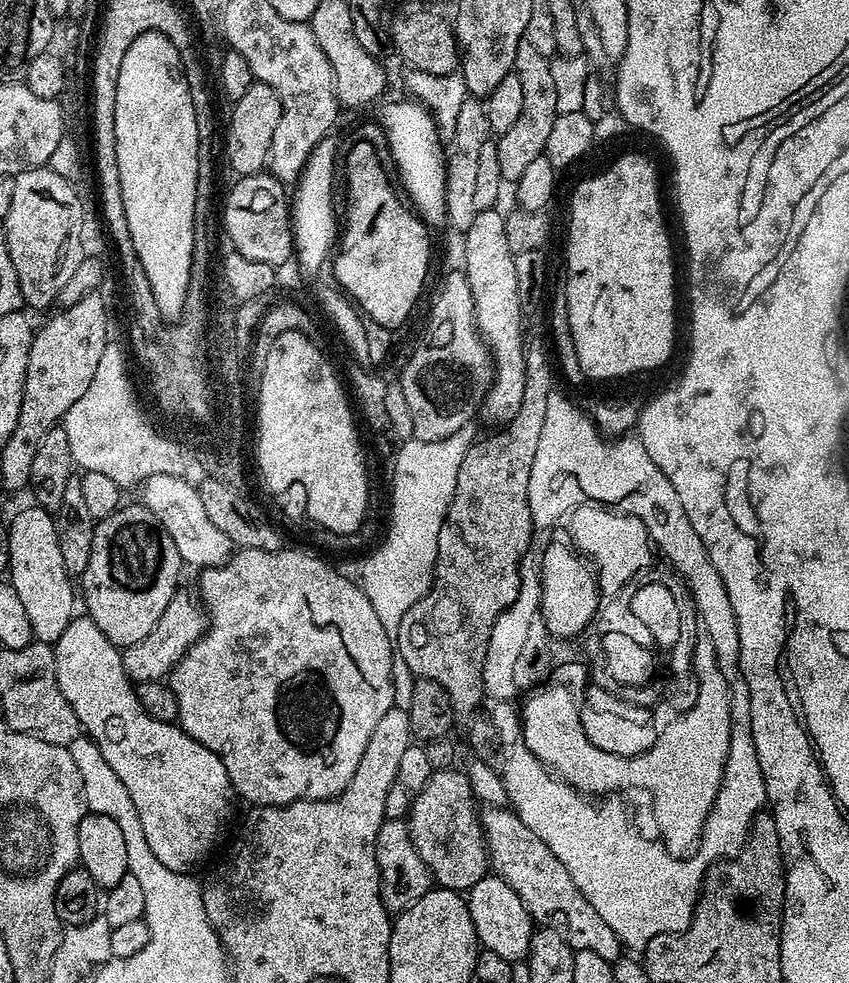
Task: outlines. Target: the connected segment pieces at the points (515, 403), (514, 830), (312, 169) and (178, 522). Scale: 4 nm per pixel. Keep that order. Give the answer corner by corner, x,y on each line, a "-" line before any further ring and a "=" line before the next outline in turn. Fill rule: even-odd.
496,208
477,211
470,230
463,233
464,264
462,270
470,282
474,298
476,330
480,333
488,355
492,357
492,385
480,404
479,419
494,426
505,426
518,414
526,383
524,361
524,326
522,323
518,278
514,275
514,253
506,243
505,213
=
485,807
480,812
480,825
484,829
484,843
488,845
491,871
502,877
506,886
510,886
510,890
514,890
514,894
522,898
522,906
526,906
539,927
554,930
554,934
566,938
566,942
577,952
594,950
594,954
607,960
615,962
621,959
622,945
614,930
610,930
610,926
602,922
598,910
594,910
594,906
586,902
582,890
574,886
574,878
566,874
566,866
562,866
562,862
554,858
550,846
546,846
546,842
542,842
542,838
538,838
538,834
534,834
534,830
530,830
530,826
526,826
526,822
522,822
522,818
511,807
=
324,140
316,147
314,154
310,154
299,180
294,185
296,196
294,192
290,200
294,264
300,267
301,274
308,280
314,279
323,268
325,271
338,244
338,212
336,216
336,204
332,201
332,179
338,176
338,156
336,160
334,140
=
175,476
150,477
142,484
144,497
142,503
158,518
158,522
174,538
174,546
178,546
178,554
185,565
193,564
196,570
214,568
224,563
234,551
234,545
214,522
210,522
206,510
202,507
199,487
189,489

